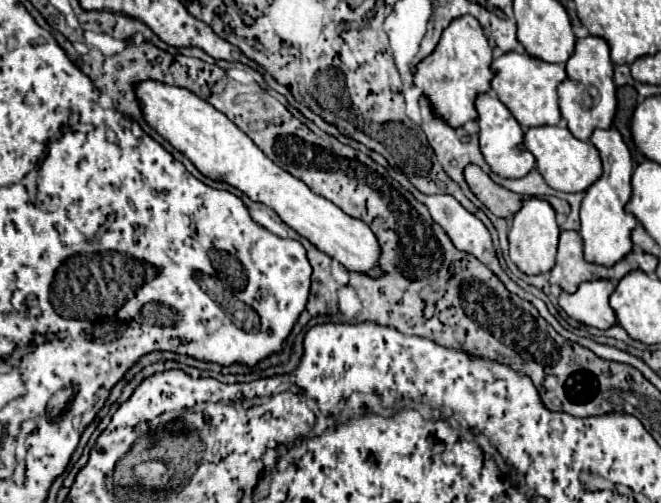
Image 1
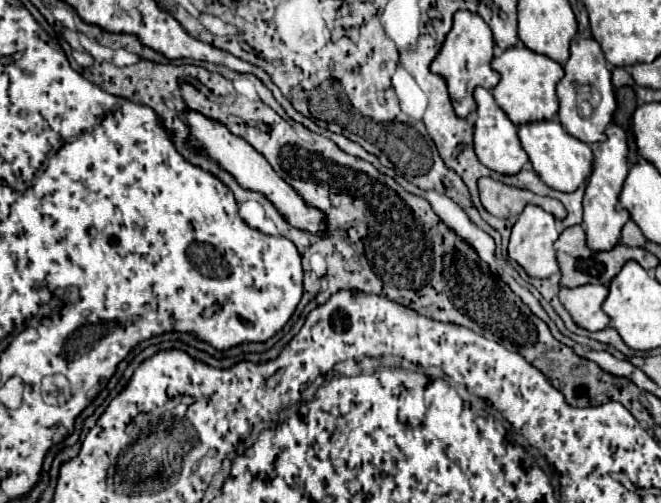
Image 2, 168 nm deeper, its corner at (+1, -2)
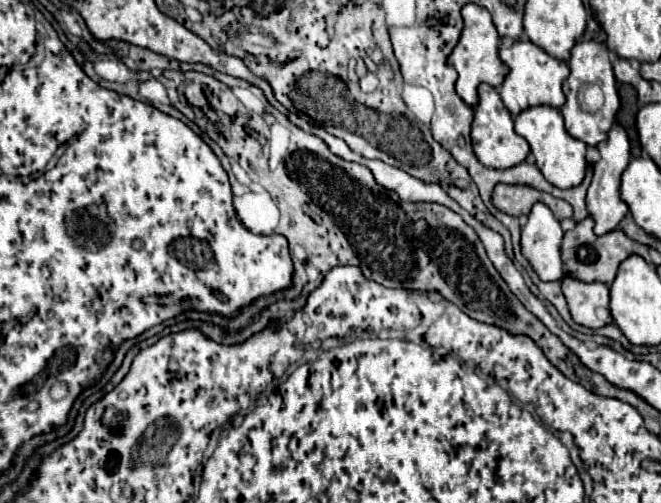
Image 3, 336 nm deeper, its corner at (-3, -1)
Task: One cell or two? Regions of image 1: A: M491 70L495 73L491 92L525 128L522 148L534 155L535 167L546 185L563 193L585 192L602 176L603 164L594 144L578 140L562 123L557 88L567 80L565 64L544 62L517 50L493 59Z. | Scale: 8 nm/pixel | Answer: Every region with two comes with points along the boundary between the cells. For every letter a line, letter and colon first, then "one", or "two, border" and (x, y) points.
A: two, border (562, 123), (537, 125), (525, 129)

